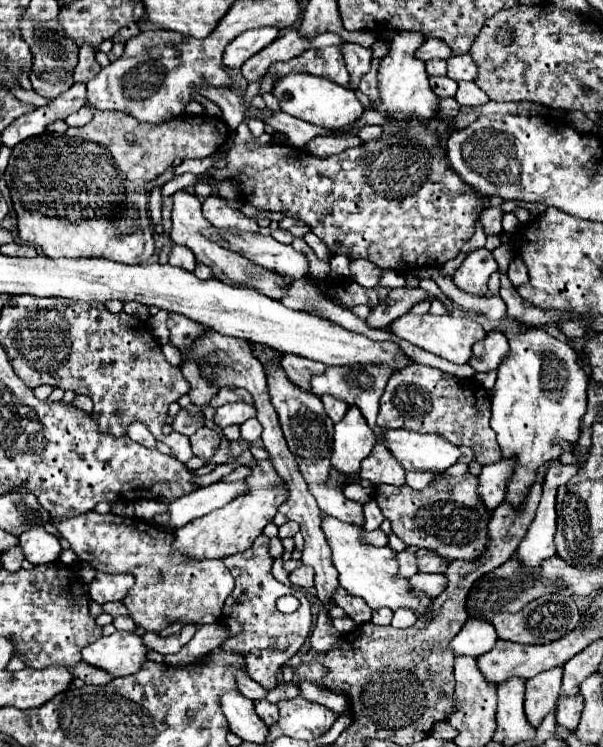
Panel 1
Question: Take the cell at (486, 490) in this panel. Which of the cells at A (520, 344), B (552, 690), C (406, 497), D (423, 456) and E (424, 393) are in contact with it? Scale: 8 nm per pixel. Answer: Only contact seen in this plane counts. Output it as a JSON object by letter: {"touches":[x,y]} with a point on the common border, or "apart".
{"A":{"touches":[512,474]},"B":"apart","C":{"touches":[481,496]},"D":"apart","E":{"touches":[488,464]}}

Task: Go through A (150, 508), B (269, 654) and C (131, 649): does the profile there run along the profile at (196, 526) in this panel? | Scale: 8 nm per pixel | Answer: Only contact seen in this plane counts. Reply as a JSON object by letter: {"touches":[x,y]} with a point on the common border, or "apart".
{"A":"apart","B":{"touches":[243,549]},"C":"apart"}

